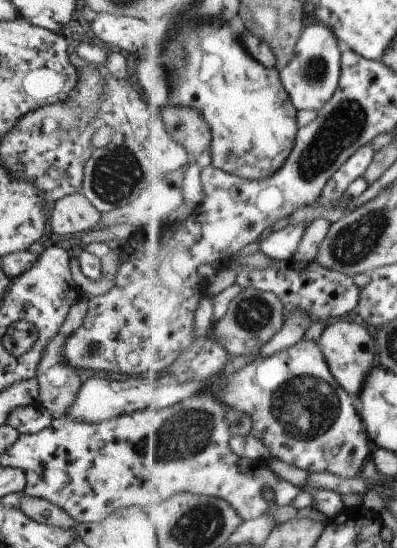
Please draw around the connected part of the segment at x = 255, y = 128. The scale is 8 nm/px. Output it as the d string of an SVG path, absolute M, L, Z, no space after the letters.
M207 18L207 24L187 26L183 34L171 44L171 35L159 55L163 58L165 68L169 72L169 86L171 96L169 100L173 106L195 108L203 114L203 118L212 130L212 165L229 174L242 178L261 180L273 176L287 161L291 150L294 150L297 129L297 108L291 101L287 88L283 86L282 74L276 67L263 66L243 44L243 32L236 33L229 26L221 26L213 22L215 18Z

